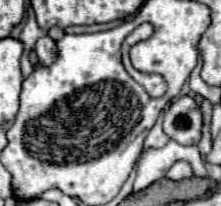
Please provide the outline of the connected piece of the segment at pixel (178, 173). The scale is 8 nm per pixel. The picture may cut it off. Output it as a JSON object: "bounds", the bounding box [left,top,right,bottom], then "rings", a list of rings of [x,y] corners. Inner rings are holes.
{"bounds":[166,162,192,182],"rings":[[[176,162],[176,164],[168,170],[166,178],[168,178],[168,180],[176,180],[176,182],[178,182],[178,180],[192,178],[192,168],[190,168],[188,162]]]}

